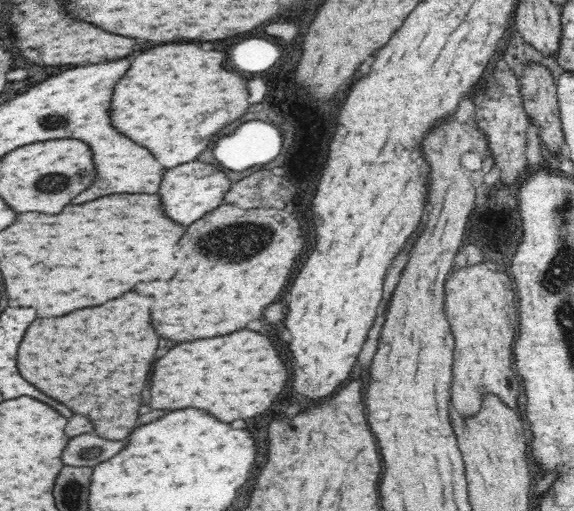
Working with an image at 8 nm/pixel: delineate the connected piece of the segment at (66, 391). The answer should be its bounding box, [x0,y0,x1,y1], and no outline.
[18,292,158,440]

